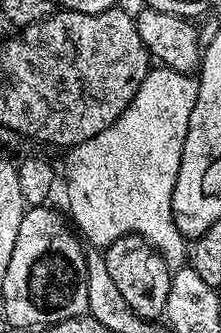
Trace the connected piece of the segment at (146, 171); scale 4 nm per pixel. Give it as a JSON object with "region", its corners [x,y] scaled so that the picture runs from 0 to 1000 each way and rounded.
{"region":[[[765,198],[674,207],[661,240],[643,240],[606,300],[588,300],[588,312],[534,348],[534,360],[516,360],[498,384],[443,396],[443,408],[303,453],[303,640],[403,742],[484,745],[502,727],[552,709],[620,703],[719,751],[765,805],[837,796],[860,739],[787,673],[778,580],[805,505],[824,492],[824,444],[842,432],[842,396],[860,384],[860,336],[878,336],[900,261],[900,243],[869,222],[828,222]]]}

